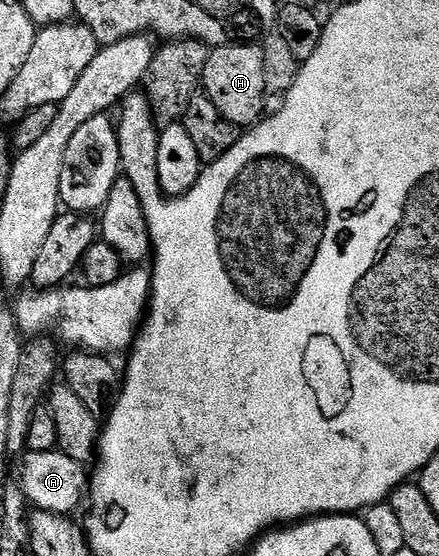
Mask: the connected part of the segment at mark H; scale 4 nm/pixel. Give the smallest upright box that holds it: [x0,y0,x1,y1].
[200,42,266,128]

